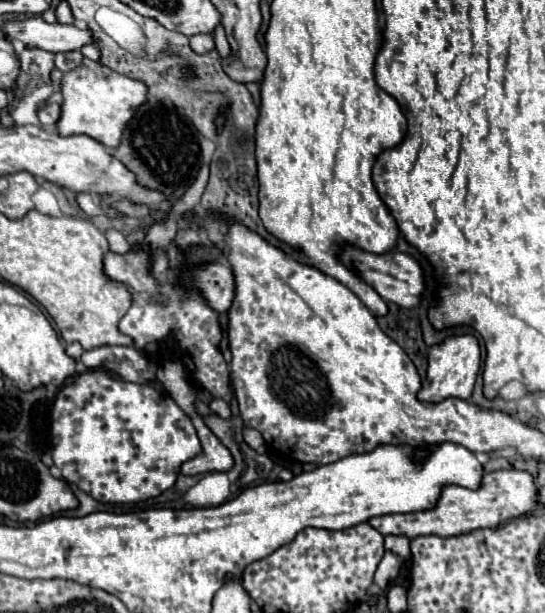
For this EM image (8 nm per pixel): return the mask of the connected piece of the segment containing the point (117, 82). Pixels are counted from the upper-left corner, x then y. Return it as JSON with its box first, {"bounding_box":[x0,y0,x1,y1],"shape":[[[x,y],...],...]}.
{"bounding_box":[57,59,147,149],"shape":[[[83,59],[83,63],[67,71],[61,79],[61,115],[57,119],[57,133],[59,135],[87,135],[95,141],[103,143],[109,149],[119,145],[121,133],[129,119],[133,117],[135,109],[147,101],[147,87],[141,81],[135,81],[127,75],[109,71],[109,67],[95,63],[91,59]]]}

